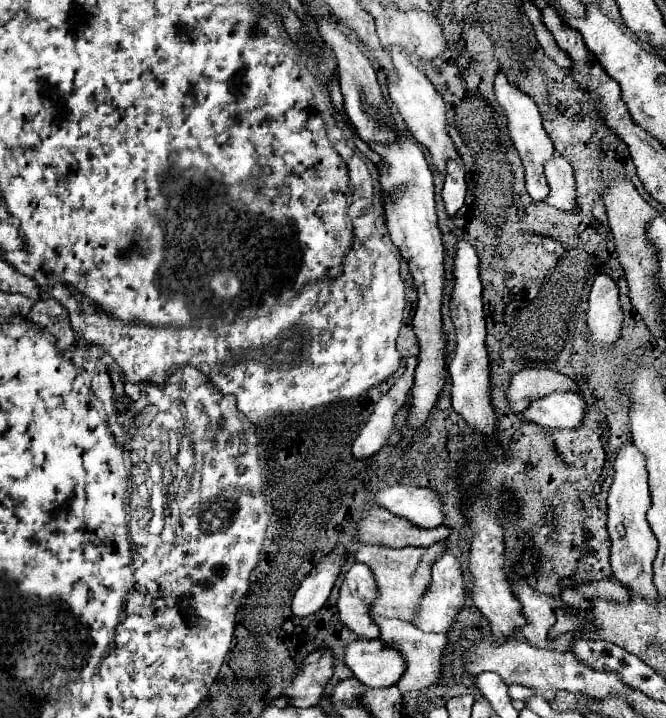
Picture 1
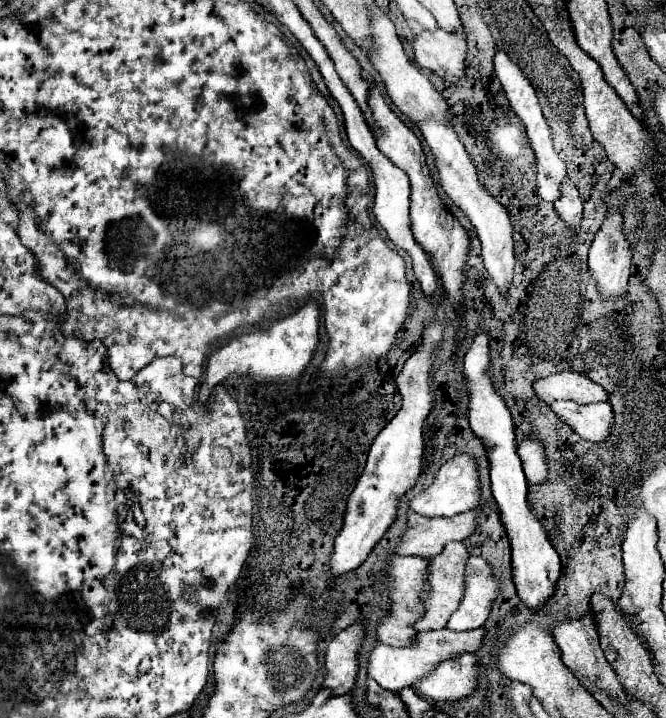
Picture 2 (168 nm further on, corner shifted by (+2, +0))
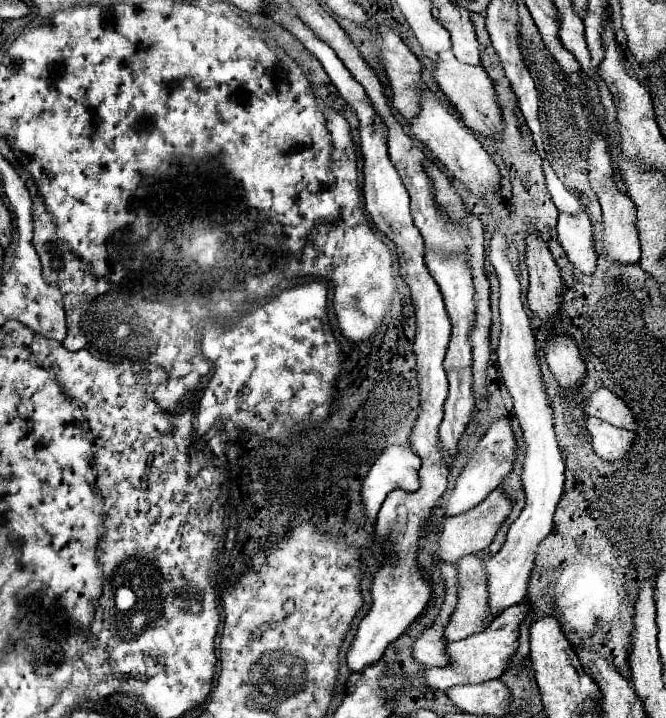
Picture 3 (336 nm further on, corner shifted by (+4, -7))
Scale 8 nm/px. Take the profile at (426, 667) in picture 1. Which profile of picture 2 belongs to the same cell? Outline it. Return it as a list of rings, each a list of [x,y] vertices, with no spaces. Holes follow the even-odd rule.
[[[472,653],[454,655],[440,661],[434,671],[418,679],[412,689],[428,699],[464,699],[476,685],[476,657]]]

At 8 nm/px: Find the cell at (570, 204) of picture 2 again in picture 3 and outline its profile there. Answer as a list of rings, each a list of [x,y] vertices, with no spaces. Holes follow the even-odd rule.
[[[580,212],[576,216],[560,214],[556,230],[568,260],[580,272],[592,274],[596,270],[598,252],[594,248],[594,228],[590,226],[588,214],[586,212]]]

